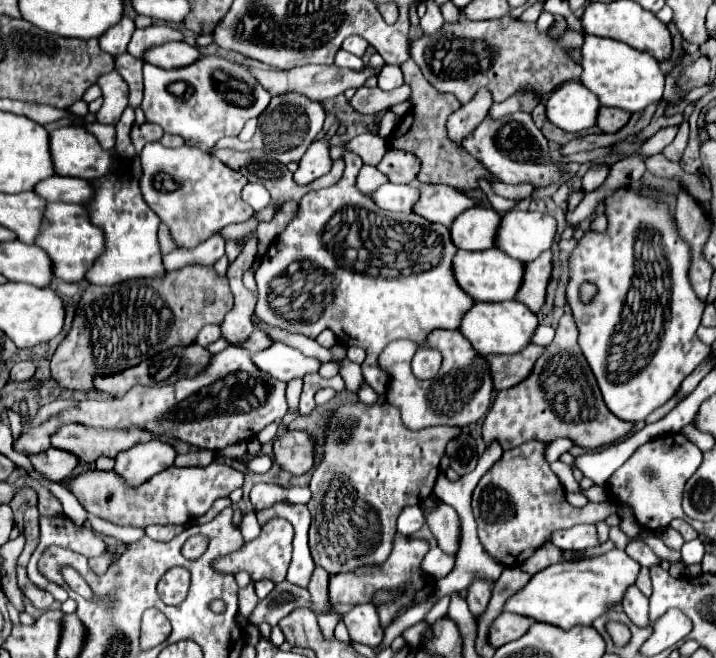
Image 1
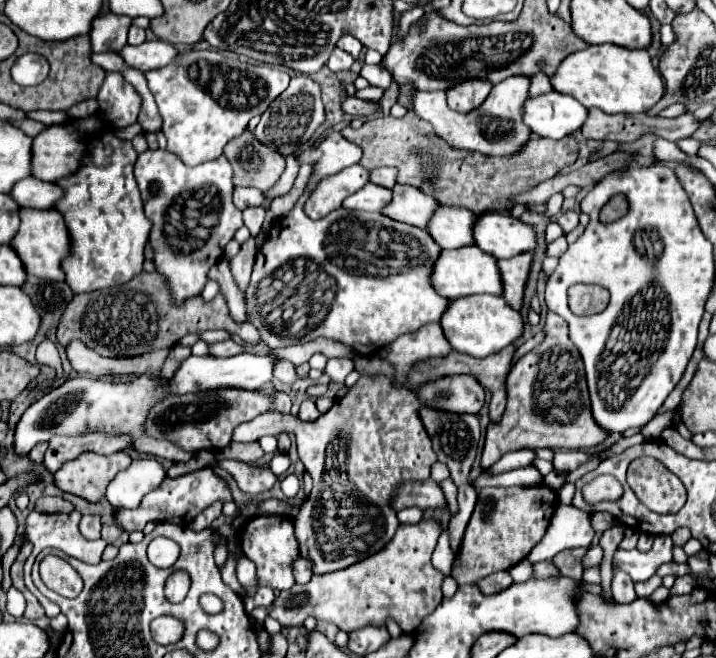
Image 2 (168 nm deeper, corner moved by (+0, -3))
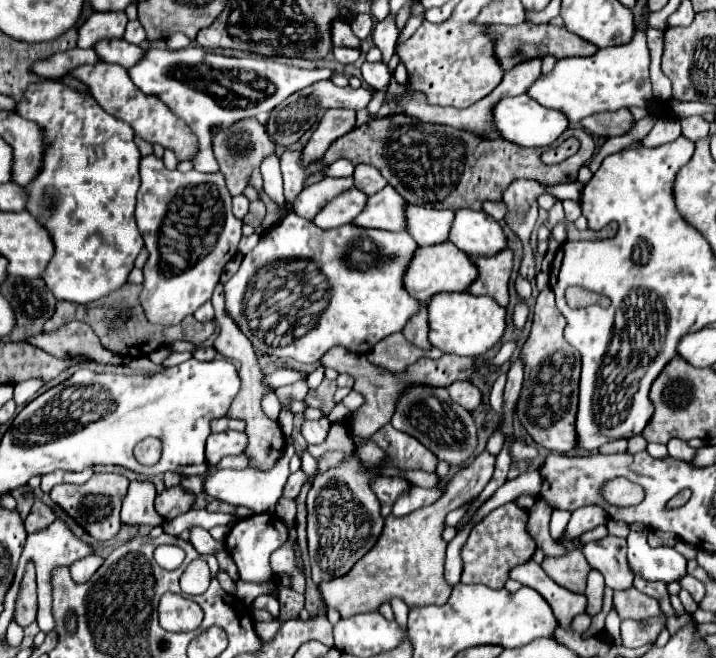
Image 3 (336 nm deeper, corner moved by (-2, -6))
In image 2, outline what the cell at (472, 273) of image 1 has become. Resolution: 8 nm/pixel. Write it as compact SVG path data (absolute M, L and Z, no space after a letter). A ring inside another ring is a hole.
M459 247L459 249L443 249L439 259L435 261L431 273L431 287L448 299L457 299L467 295L491 293L501 295L501 275L497 269L497 259L479 251L479 247Z

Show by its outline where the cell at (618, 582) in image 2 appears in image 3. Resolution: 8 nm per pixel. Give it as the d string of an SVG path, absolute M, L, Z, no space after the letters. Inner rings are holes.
M607 536L599 542L583 546L583 554L591 568L605 576L605 586L613 590L629 590L633 586L633 572L627 564L627 540Z

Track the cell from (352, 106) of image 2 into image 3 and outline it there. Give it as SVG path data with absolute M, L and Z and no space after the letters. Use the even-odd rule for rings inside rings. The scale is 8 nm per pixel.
M327 110L311 140L303 148L303 162L313 162L325 154L329 144L355 128L355 112L353 110Z

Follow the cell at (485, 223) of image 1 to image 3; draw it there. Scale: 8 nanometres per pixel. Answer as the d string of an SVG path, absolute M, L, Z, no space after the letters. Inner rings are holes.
M409 206L409 234L419 246L433 246L449 242L449 232L455 220L453 210L435 210L425 206Z

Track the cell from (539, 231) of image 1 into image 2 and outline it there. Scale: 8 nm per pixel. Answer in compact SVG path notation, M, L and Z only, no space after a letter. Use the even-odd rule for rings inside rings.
M501 211L479 215L473 235L475 245L495 259L509 259L523 251L533 251L535 247L533 227Z

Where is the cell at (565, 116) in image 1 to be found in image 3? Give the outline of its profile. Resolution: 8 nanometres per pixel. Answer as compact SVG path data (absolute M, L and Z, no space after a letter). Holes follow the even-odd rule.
M527 94L515 98L503 98L495 106L493 114L501 136L519 146L551 146L569 128L569 118L561 110L549 110L541 106L537 100L529 98Z

